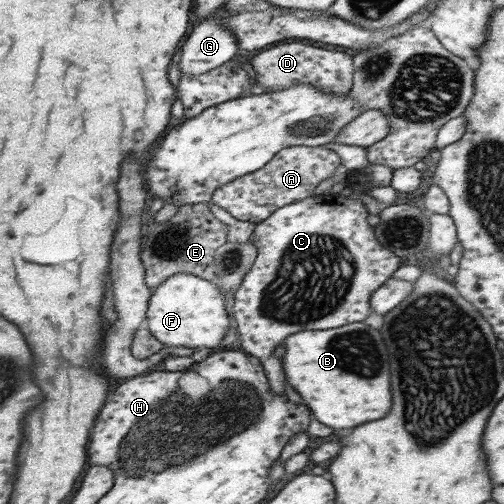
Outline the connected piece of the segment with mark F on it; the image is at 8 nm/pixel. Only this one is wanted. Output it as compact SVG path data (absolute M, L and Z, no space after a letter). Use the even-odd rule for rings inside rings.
M192 273L173 277L155 290L147 319L149 330L163 345L202 348L202 355L224 349L221 342L233 326L227 312L227 299L217 282Z

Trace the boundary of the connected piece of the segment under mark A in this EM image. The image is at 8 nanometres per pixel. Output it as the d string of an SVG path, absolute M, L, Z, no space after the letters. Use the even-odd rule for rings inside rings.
M324 145L287 147L271 159L268 166L253 174L233 179L233 182L225 183L217 188L211 203L221 205L237 220L258 225L281 208L297 203L303 198L311 198L313 188L321 180L330 177L337 166L339 166L339 155Z

